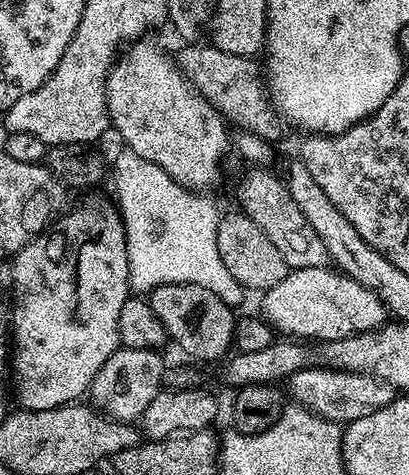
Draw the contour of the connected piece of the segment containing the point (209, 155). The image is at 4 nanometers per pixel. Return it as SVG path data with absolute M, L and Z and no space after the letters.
M135 40L125 47L126 51L122 55L117 55L116 61L111 65L110 75L106 77L106 103L108 104L108 112L110 114L110 125L123 138L125 145L132 152L136 152L136 156L144 156L144 160L152 160L152 164L156 164L160 168L164 168L164 172L168 172L168 176L172 176L174 180L182 186L188 187L190 190L199 192L209 191L209 186L214 186L221 180L222 174L218 171L218 165L222 162L222 157L232 150L232 134L228 129L227 123L216 108L212 108L212 104L208 104L208 100L204 100L204 96L198 91L191 82L184 77L182 70L173 57L170 58L157 46L154 42L146 42L147 40Z

